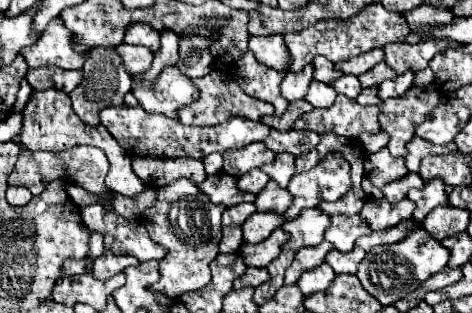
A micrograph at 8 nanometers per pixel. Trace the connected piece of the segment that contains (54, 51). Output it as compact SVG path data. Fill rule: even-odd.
M54 18L38 42L32 46L26 46L20 52L30 68L42 68L42 66L60 66L64 70L82 68L84 58L88 58L90 50L76 52L74 50L74 34L64 26L62 18Z

